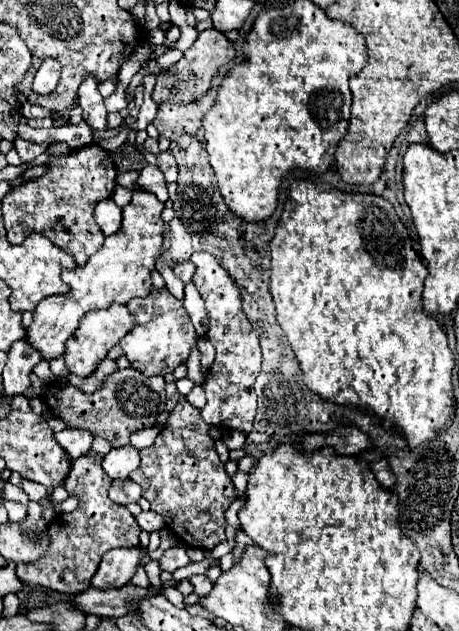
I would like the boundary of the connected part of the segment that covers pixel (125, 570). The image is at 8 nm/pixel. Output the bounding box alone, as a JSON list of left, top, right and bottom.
[92,548,142,590]

